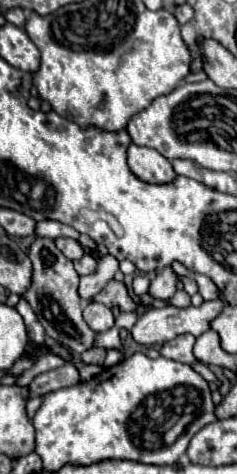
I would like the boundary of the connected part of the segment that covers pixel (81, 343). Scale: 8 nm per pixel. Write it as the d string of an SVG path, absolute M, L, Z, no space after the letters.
M36 237L36 241L30 247L28 253L32 261L32 285L22 295L34 309L38 321L46 329L46 335L58 341L68 351L74 351L76 355L82 355L84 351L94 347L96 333L88 327L88 323L82 317L82 299L78 297L78 273L70 259L66 259L52 239Z

